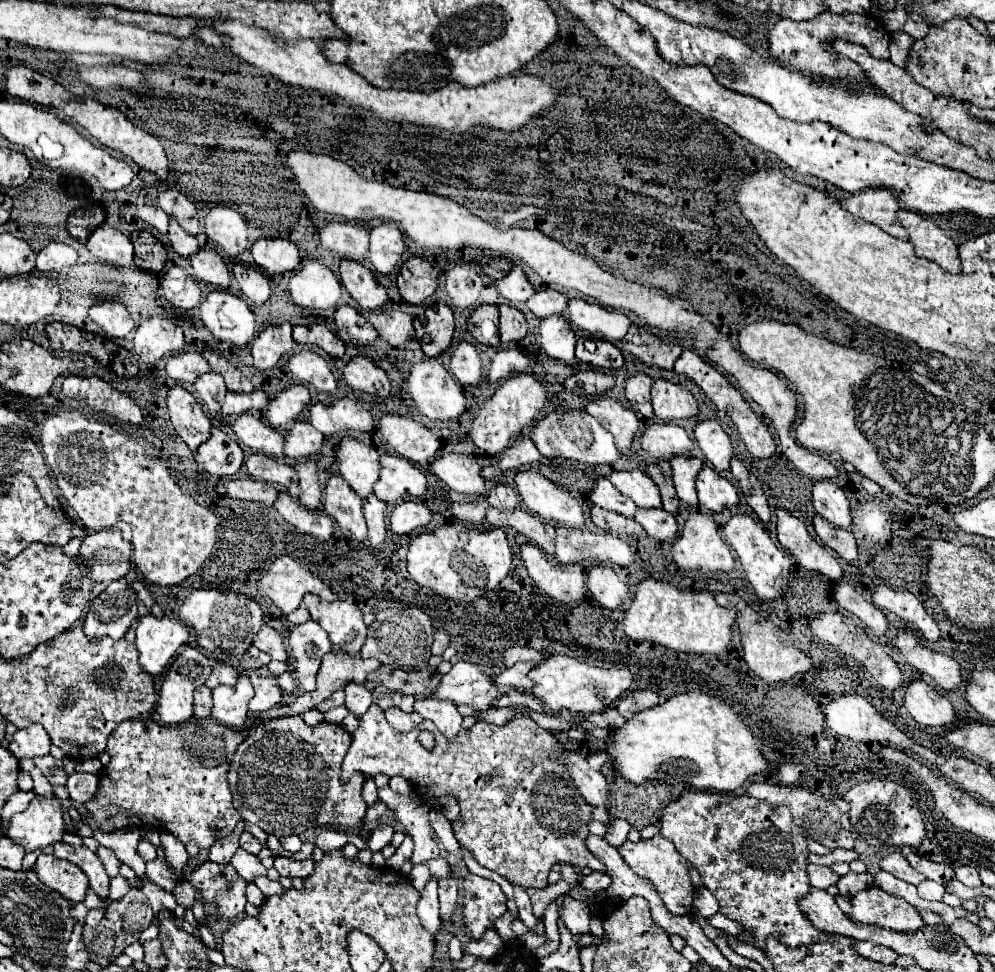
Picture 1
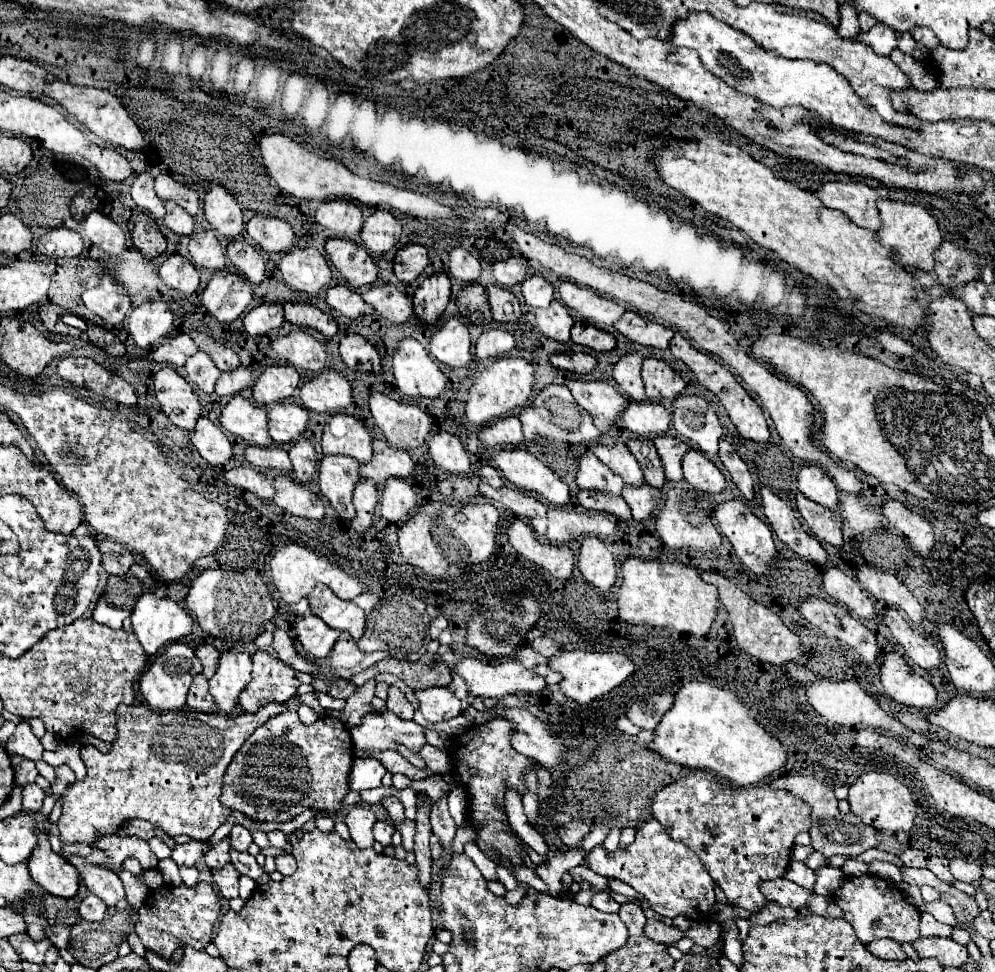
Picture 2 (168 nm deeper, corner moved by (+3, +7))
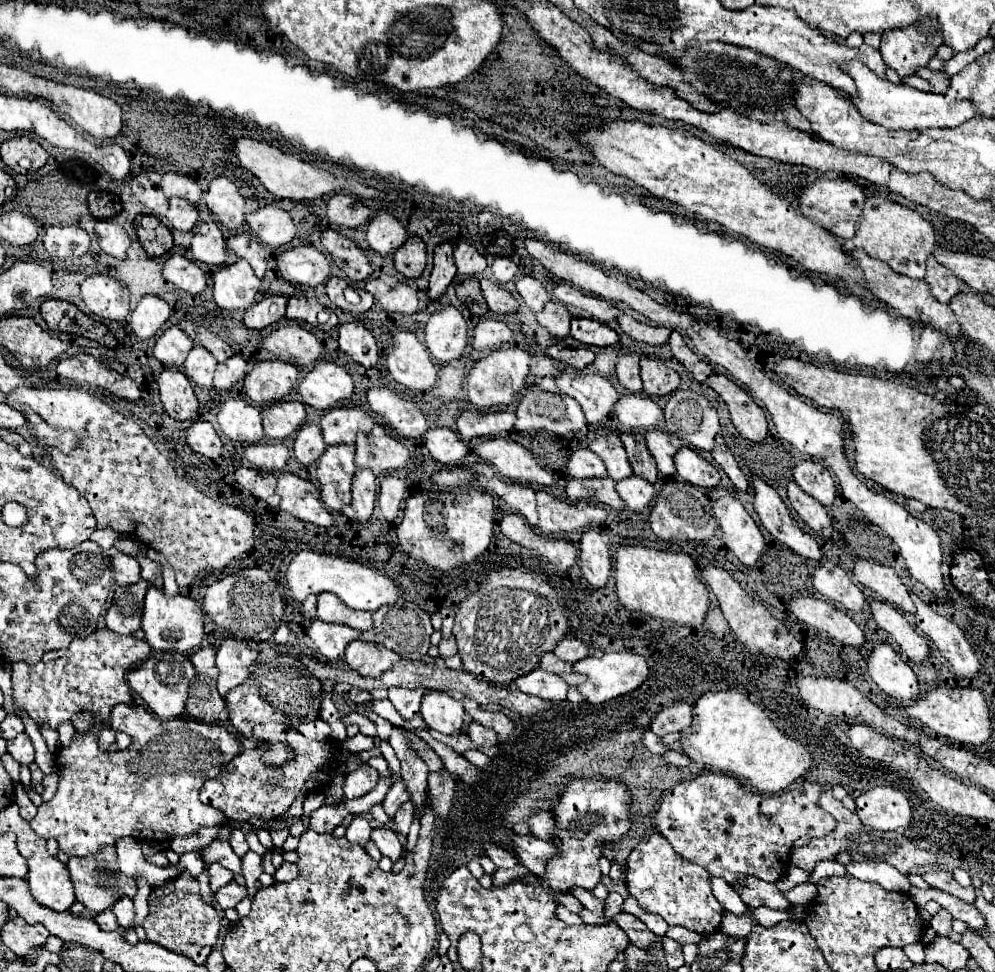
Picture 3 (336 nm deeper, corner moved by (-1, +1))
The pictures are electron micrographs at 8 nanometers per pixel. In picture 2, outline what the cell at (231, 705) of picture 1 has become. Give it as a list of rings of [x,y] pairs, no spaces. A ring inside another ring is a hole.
[[[223,652],[215,676],[209,680],[209,692],[215,698],[215,704],[221,712],[231,712],[239,694],[245,690],[251,676],[251,656],[249,654],[233,654]]]

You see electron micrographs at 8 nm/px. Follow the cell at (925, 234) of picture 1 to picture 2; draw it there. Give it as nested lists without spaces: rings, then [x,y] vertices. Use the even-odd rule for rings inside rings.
[[[881,198],[877,204],[879,204],[881,220],[883,220],[883,228],[877,230],[881,244],[895,252],[897,262],[925,270],[925,272],[931,272],[933,266],[935,266],[935,252],[943,242],[937,220],[919,204],[895,202],[895,200],[889,200],[889,198]]]

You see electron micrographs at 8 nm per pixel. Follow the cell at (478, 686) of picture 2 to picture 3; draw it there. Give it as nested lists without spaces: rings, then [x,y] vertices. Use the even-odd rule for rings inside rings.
[[[541,668],[529,672],[527,676],[517,678],[515,688],[525,692],[525,694],[545,698],[545,700],[553,700],[553,702],[565,700],[567,690],[569,690],[569,686],[567,686],[567,682],[563,678],[559,678],[553,672],[545,672]]]

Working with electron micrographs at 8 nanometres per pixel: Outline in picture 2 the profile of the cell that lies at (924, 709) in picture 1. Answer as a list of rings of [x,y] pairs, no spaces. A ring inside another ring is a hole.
[[[897,652],[885,654],[881,664],[881,682],[885,692],[901,704],[929,710],[937,706],[937,690],[933,684],[915,674],[907,660]]]

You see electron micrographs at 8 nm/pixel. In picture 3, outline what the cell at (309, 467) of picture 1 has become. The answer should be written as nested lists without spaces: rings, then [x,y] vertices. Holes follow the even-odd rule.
[[[305,422],[299,428],[299,432],[295,434],[295,440],[293,440],[293,452],[295,452],[295,458],[303,466],[311,466],[317,462],[317,458],[325,452],[325,442],[323,442],[319,424]]]

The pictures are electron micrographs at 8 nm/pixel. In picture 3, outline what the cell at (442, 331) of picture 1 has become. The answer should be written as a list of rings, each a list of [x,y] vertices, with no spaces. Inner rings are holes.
[[[443,242],[435,248],[433,272],[429,280],[429,298],[437,300],[445,288],[451,284],[455,276],[455,262],[453,262],[453,242]]]

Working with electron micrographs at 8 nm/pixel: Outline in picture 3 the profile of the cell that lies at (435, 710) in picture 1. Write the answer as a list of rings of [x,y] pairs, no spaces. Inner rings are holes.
[[[431,690],[421,702],[421,718],[431,730],[441,734],[455,734],[463,728],[465,710],[461,700],[455,700],[439,690]]]

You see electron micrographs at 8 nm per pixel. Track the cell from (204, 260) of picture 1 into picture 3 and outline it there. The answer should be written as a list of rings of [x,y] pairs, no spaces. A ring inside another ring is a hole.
[[[205,222],[193,230],[191,252],[193,258],[209,268],[227,264],[227,244],[221,228],[215,222]]]

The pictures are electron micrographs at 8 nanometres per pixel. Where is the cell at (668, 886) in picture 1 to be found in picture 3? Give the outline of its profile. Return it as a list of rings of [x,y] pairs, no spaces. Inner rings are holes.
[[[661,834],[649,836],[631,852],[627,890],[643,910],[659,914],[669,926],[685,926],[701,936],[709,936],[721,926],[723,908],[711,892],[709,872],[693,862],[685,862],[685,858],[681,858]]]

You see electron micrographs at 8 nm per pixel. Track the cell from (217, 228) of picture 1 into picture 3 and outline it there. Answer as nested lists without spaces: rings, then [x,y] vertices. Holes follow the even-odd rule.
[[[225,176],[211,180],[205,204],[227,230],[235,230],[245,222],[245,200],[239,188]]]

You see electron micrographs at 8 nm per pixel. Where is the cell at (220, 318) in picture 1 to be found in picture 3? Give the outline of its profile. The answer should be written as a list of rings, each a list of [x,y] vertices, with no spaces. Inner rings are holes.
[[[237,260],[213,274],[213,296],[219,308],[237,310],[255,302],[261,280],[253,274],[247,260]]]

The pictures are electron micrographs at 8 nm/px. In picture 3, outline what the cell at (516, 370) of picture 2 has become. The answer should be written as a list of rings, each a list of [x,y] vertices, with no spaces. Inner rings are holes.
[[[497,348],[483,354],[473,362],[467,378],[467,396],[473,408],[477,410],[513,410],[517,398],[521,398],[521,390],[527,386],[525,378],[529,374],[529,354],[521,348]]]

